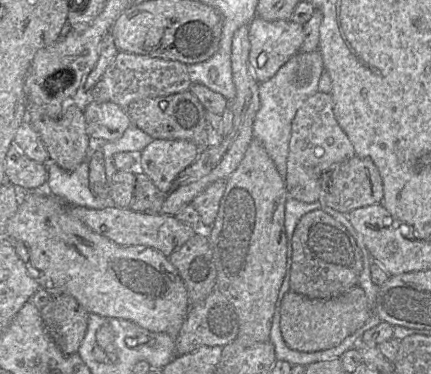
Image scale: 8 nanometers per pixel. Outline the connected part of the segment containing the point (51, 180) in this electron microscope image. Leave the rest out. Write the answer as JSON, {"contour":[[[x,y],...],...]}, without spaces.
{"contour":[[[88,160],[74,171],[68,172],[53,162],[46,164],[48,180],[45,191],[57,199],[75,206],[88,209],[104,209],[112,205],[109,200],[94,195],[89,188]]]}

